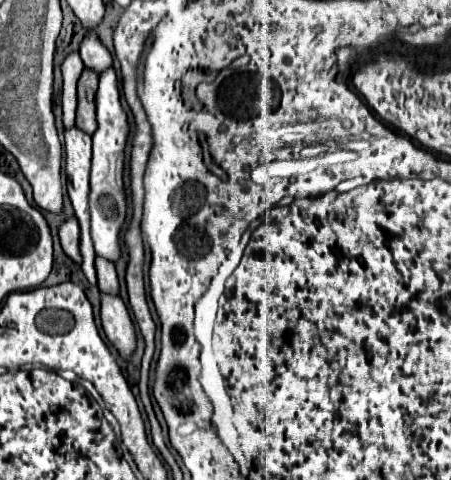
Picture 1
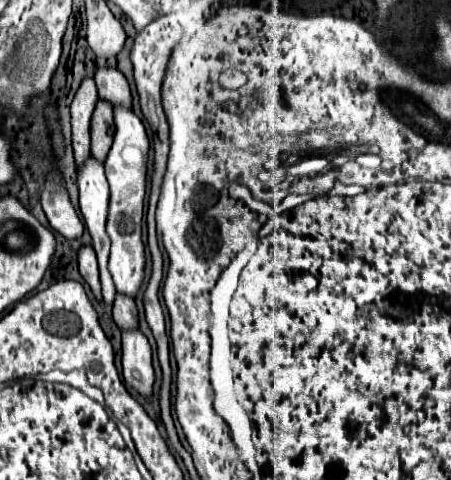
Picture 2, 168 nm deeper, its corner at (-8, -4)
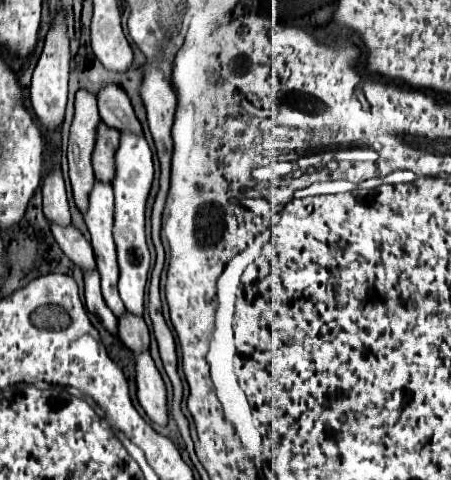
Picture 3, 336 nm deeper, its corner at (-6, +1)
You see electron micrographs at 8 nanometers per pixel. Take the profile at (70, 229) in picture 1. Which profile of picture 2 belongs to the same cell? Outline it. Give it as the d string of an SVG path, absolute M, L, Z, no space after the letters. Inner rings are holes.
M83 244L77 252L77 260L79 260L79 272L83 276L83 280L91 286L93 294L97 300L101 300L101 284L99 284L99 270L97 270L97 258L95 258L95 250L91 248L91 244Z

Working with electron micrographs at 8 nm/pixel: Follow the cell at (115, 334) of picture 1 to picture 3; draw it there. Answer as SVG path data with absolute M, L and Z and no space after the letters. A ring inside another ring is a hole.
M149 353L135 355L137 361L137 397L147 417L157 425L167 425L167 389Z

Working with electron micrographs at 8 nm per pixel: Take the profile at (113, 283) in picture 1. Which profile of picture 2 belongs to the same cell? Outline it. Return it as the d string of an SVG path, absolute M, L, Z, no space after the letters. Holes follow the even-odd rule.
M117 292L115 294L115 302L113 302L113 320L119 328L127 330L127 328L137 328L137 306L133 302L133 298Z

